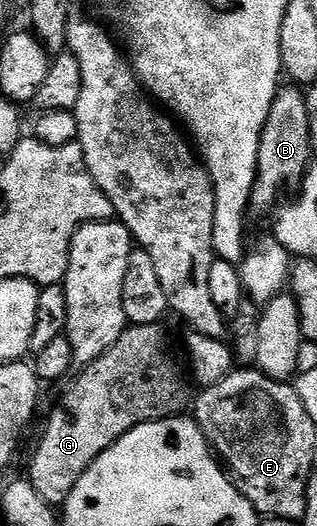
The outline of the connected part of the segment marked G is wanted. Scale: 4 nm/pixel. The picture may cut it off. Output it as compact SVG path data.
M157 323L128 326L127 330L121 333L117 345L113 345L104 355L86 364L80 370L83 372L70 380L71 388L60 397L59 407L52 409L51 416L39 435L39 444L31 455L29 480L45 502L50 505L66 503L77 481L81 481L85 469L89 469L89 465L93 465L93 461L97 461L97 457L101 457L105 449L112 447L137 425L152 423L158 419L173 419L184 414L187 383L179 372L178 361L171 359L171 339L165 328L166 326Z

